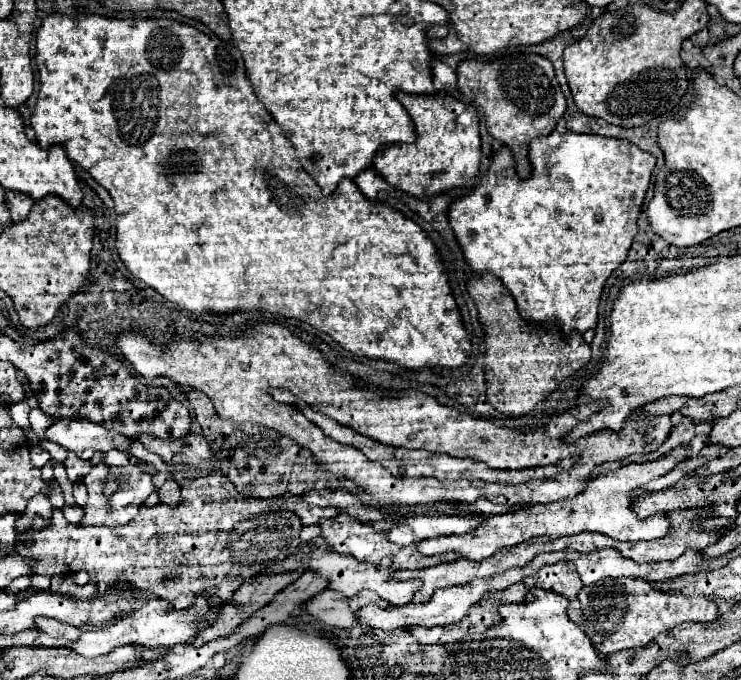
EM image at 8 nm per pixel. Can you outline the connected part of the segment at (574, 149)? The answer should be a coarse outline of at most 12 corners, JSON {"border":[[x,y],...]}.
{"border":[[554,131],[448,213],[534,327],[596,329],[656,159]]}

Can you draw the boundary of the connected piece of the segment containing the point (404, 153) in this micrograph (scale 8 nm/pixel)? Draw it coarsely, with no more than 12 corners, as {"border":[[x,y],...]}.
{"border":[[396,97],[418,139],[374,169],[418,199],[474,181],[476,111],[452,97]]}

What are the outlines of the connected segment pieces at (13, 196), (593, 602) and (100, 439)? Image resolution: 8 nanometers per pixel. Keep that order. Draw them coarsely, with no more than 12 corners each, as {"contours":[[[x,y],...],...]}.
{"contours":[[[8,191],[6,201],[16,223],[24,221],[36,203],[30,195]],[[604,579],[578,599],[602,655],[684,621],[714,621],[704,595]],[[88,419],[54,421],[46,439],[90,459],[128,451],[130,439]]]}

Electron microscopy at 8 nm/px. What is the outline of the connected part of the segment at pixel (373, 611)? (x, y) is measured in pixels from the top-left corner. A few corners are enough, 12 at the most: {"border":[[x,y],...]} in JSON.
{"border":[[486,581],[434,591],[426,603],[362,607],[362,625],[456,625],[486,593]]}

